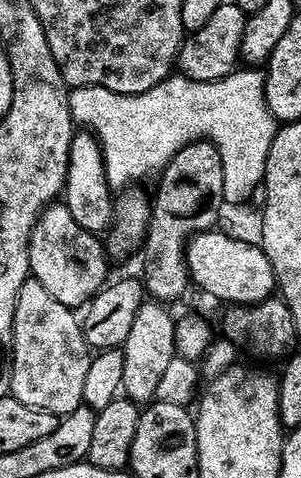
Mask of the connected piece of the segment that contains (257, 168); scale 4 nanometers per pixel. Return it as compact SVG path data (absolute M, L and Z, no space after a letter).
M239 66L228 76L216 80L194 80L182 74L172 74L157 86L145 90L143 94L117 94L113 90L105 90L101 86L85 86L71 88L67 93L71 119L80 129L94 134L99 139L103 151L103 165L107 180L112 189L122 190L138 185L139 180L158 177L181 150L194 140L209 140L218 148L222 162L222 198L229 204L246 204L251 194L262 185L265 162L269 147L279 129L279 122L268 108L265 98L265 76L258 67Z

